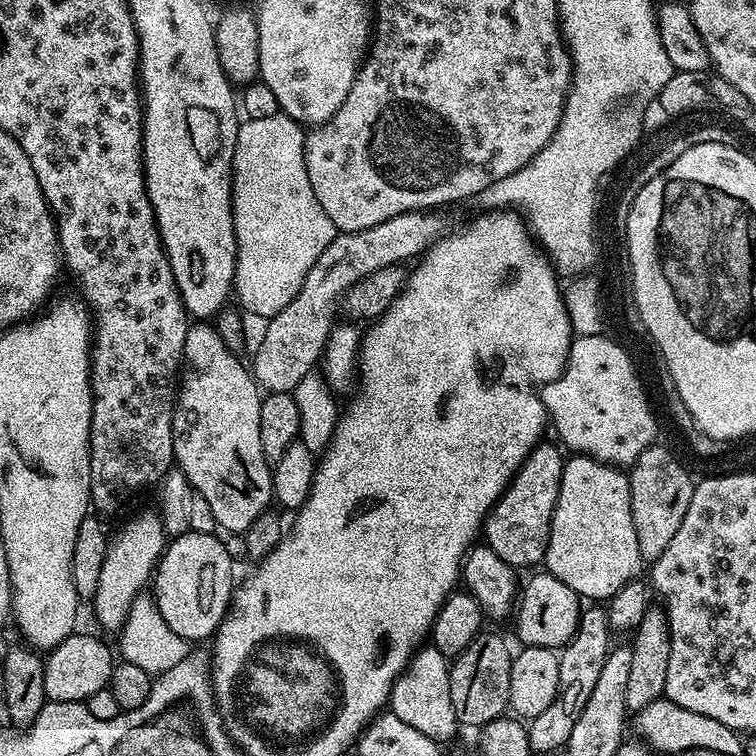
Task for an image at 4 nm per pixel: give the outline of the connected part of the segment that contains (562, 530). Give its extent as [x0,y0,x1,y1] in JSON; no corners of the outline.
[543,454,641,602]

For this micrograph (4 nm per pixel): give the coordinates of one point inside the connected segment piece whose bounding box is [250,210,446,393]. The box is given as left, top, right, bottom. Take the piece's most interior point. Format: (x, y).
(294, 345)

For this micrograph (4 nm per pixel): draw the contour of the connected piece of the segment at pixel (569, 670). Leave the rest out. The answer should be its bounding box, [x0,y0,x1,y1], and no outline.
[527,606,613,754]

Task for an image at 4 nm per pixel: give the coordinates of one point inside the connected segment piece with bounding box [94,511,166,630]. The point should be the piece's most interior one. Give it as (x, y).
(133, 554)

